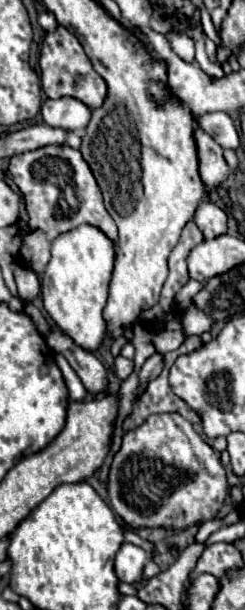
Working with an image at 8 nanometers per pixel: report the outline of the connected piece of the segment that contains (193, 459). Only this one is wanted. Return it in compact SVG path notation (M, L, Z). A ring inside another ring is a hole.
M180 413L150 415L138 429L124 435L122 449L114 455L108 475L108 495L112 509L130 527L190 527L198 521L210 521L228 495L226 471L214 449L194 431L192 423Z

